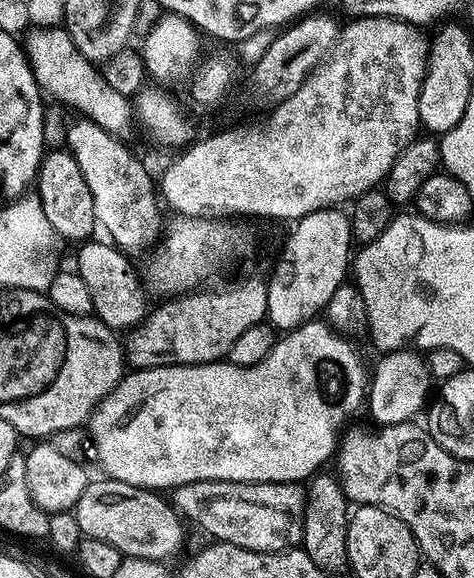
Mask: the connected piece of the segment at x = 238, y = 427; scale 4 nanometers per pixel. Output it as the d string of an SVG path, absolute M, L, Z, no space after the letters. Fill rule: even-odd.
M311 321L285 332L275 342L274 351L268 353L268 357L264 357L264 361L260 361L255 367L241 367L229 361L201 363L200 365L175 363L173 367L144 367L123 374L121 381L98 402L98 406L91 412L88 420L88 439L92 444L92 455L98 458L98 463L102 466L101 474L107 479L124 481L124 485L136 485L159 493L166 493L180 485L199 483L200 481L305 484L307 480L325 468L322 466L329 459L331 462L340 442L340 432L343 430L342 422L349 417L350 411L356 410L361 403L362 406L364 403L364 392L368 387L368 371L367 368L366 371L362 368L357 353L349 343L351 342L347 338L333 331L325 322ZM321 367L338 367L339 373L342 374L342 379L346 382L346 392L343 393L339 403L330 403L329 397L322 392L322 383L318 380L318 370Z

